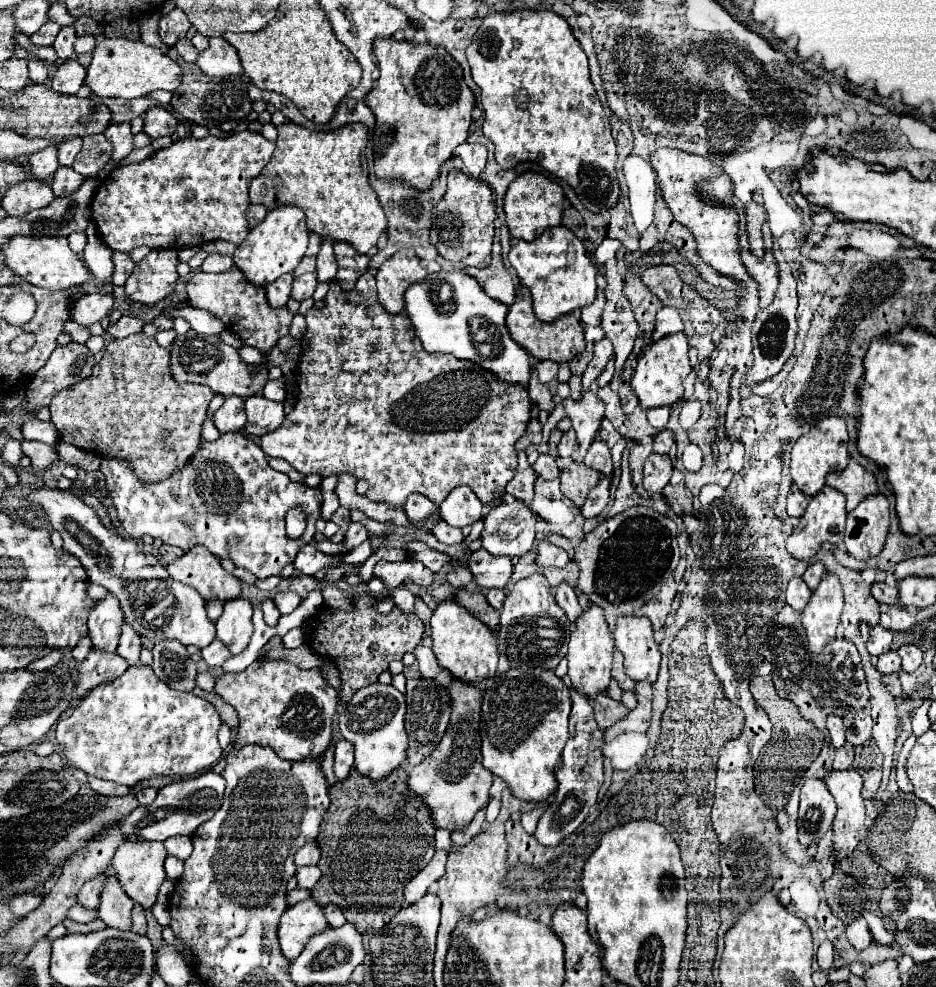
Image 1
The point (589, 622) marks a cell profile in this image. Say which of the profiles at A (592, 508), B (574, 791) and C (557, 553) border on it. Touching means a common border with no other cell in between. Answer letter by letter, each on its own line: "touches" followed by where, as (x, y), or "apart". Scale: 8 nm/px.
A: apart
B: touches (581, 691)
C: apart

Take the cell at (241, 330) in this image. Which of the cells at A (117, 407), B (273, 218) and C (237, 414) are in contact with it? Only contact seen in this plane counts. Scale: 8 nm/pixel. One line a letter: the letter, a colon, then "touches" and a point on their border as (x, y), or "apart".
A: apart
B: touches (246, 278)
C: apart

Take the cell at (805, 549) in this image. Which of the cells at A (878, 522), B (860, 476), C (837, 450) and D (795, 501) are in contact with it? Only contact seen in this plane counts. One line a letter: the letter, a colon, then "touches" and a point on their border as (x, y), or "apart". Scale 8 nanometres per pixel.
A: touches (845, 527)
B: touches (841, 492)
C: touches (818, 491)
D: touches (805, 509)

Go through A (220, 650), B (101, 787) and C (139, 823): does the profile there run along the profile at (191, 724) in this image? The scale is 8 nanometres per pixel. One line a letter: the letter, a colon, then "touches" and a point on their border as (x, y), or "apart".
A: apart
B: touches (110, 781)
C: touches (195, 774)

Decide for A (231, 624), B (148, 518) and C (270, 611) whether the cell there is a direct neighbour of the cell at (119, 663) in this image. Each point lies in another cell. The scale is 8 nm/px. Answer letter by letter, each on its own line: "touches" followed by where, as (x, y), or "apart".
A: apart
B: apart
C: apart

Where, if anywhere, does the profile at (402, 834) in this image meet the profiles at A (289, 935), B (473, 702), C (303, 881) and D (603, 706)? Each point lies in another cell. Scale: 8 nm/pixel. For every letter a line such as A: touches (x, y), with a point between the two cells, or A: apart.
A: touches (316, 902)
B: touches (423, 798)
C: touches (320, 876)
D: apart

